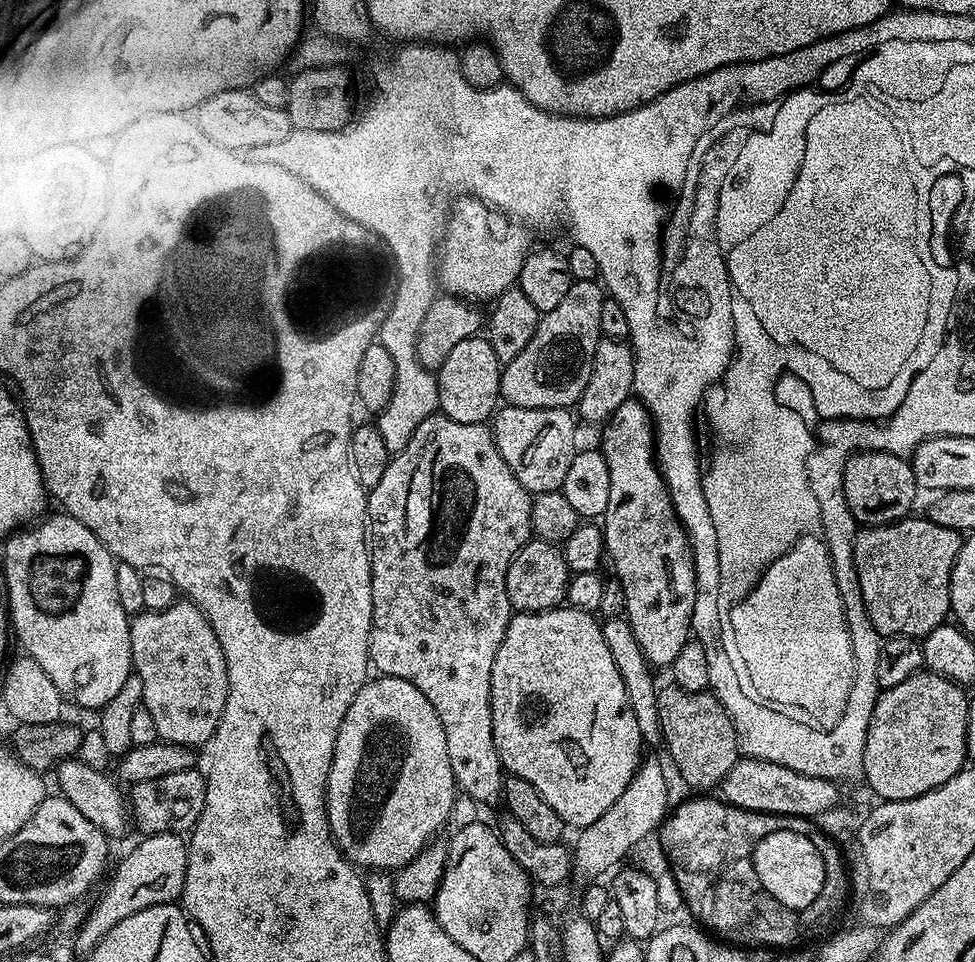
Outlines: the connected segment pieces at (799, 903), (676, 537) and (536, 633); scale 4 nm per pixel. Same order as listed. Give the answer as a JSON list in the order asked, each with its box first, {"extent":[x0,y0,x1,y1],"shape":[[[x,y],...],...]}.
[{"extent":[750,828,826,910],"shape":[[[795,828],[767,834],[753,849],[751,862],[750,868],[757,883],[784,908],[806,910],[822,891],[826,873],[823,856],[814,846],[814,842],[805,835],[798,834]]]},{"extent":[602,398,696,666],"shape":[[[629,398],[626,402],[622,402],[622,406],[618,406],[618,410],[614,410],[612,417],[603,425],[602,431],[604,431],[602,451],[606,458],[606,466],[610,470],[610,502],[606,502],[606,510],[602,517],[606,556],[610,564],[612,560],[613,566],[616,567],[616,572],[614,572],[615,579],[619,580],[622,590],[626,594],[626,606],[624,607],[626,619],[634,630],[634,638],[638,638],[638,646],[642,646],[642,654],[648,659],[649,664],[653,666],[659,666],[659,664],[670,666],[674,662],[674,658],[678,658],[678,650],[682,650],[682,646],[690,638],[692,611],[696,601],[696,567],[692,561],[692,546],[688,542],[688,534],[684,531],[684,525],[676,517],[676,507],[672,505],[672,496],[668,492],[668,484],[660,474],[654,451],[654,425],[652,416],[648,413],[647,408],[640,403],[639,399]]]},{"extent":[490,606,642,830],"shape":[[[571,606],[551,608],[549,612],[516,612],[513,615],[512,621],[508,623],[508,629],[502,638],[502,646],[498,646],[498,654],[494,654],[494,670],[490,674],[490,710],[492,711],[494,746],[500,755],[501,765],[511,775],[517,776],[518,778],[526,778],[526,782],[530,782],[530,786],[534,786],[538,790],[538,794],[542,794],[542,798],[546,798],[546,802],[550,802],[550,806],[554,806],[556,813],[564,819],[565,825],[572,827],[573,824],[573,829],[579,830],[590,826],[594,822],[598,822],[598,818],[602,818],[602,814],[606,814],[606,810],[610,810],[610,806],[614,806],[614,802],[618,802],[618,798],[622,798],[622,790],[628,788],[628,783],[632,781],[637,768],[640,767],[642,759],[640,748],[642,749],[642,741],[640,731],[638,730],[638,718],[634,718],[634,710],[630,710],[630,698],[626,694],[626,686],[622,686],[622,674],[618,674],[618,666],[614,666],[614,658],[610,655],[610,649],[606,647],[606,638],[604,637],[604,629],[601,621],[593,613],[583,612]]]}]

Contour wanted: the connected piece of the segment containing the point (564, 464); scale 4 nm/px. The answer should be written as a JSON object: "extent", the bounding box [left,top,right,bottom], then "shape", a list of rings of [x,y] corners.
{"extent":[494,406,578,494],"shape":[[[504,406],[495,413],[495,420],[494,435],[498,450],[524,489],[530,494],[561,491],[566,482],[566,474],[570,471],[570,462],[574,462],[578,451],[577,417],[567,408]]]}

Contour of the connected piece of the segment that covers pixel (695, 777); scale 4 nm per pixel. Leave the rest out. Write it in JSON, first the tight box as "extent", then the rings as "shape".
{"extent":[656,686,742,790],"shape":[[[675,686],[667,687],[661,687],[656,694],[663,751],[668,752],[670,764],[681,772],[692,790],[715,789],[742,756],[734,722],[711,691],[687,692]]]}

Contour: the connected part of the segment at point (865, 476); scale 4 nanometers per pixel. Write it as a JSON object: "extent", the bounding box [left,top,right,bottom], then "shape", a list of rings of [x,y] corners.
{"extent":[842,450,918,526],"shape":[[[887,450],[879,451],[853,451],[844,462],[844,477],[842,478],[846,506],[850,510],[852,519],[860,526],[874,524],[892,524],[895,520],[905,519],[908,512],[913,511],[918,500],[918,485],[914,478],[912,465],[904,456],[896,456]]]}

